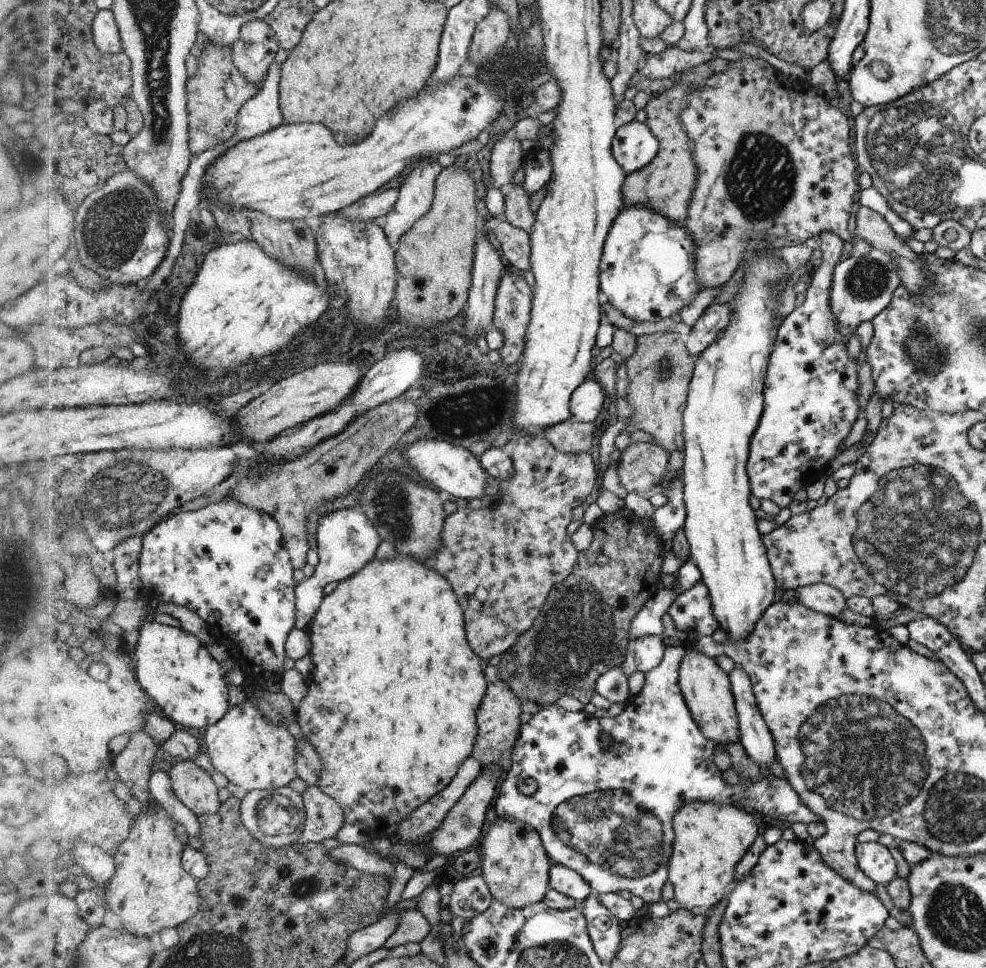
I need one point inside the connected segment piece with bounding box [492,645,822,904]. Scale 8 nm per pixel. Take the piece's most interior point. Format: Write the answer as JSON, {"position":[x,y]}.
{"position":[658,754]}

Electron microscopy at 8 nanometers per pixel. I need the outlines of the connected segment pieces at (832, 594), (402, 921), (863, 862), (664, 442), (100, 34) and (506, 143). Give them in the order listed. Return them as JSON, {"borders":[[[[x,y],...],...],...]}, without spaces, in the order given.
{"borders":[[[[816,583],[805,587],[798,587],[797,600],[800,604],[815,610],[817,613],[833,617],[846,608],[846,598],[836,587],[826,583]]],[[[420,909],[399,911],[399,925],[394,934],[385,942],[387,949],[408,944],[408,942],[418,942],[419,944],[429,935],[431,926]]],[[[878,841],[858,843],[858,846],[854,847],[854,853],[859,861],[859,867],[876,884],[886,886],[898,874],[895,857],[888,847]]],[[[656,332],[637,336],[637,347],[627,358],[627,375],[630,391],[627,401],[634,408],[632,420],[639,430],[649,432],[668,452],[684,450],[685,436],[683,415],[687,408],[687,396],[694,374],[694,358],[687,350],[686,337],[675,332]]],[[[101,9],[94,23],[95,41],[102,54],[125,50],[123,36],[116,13],[112,9]]],[[[515,130],[501,136],[491,154],[490,176],[494,186],[502,190],[506,184],[512,184],[514,173],[524,166],[526,155],[521,149],[521,142],[515,137]]]]}

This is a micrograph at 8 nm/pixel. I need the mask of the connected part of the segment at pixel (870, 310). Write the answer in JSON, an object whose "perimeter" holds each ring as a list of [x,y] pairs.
{"perimeter":[[[872,249],[869,254],[849,257],[835,266],[831,282],[831,311],[838,324],[841,342],[846,345],[852,334],[863,324],[879,315],[891,304],[896,287],[899,286],[899,272],[893,255]]]}

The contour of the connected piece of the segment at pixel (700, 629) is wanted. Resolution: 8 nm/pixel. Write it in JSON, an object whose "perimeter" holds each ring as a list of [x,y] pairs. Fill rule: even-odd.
{"perimeter":[[[702,580],[681,592],[671,603],[674,626],[680,632],[686,632],[689,643],[696,644],[700,637],[711,637],[719,628],[711,604],[708,587]]]}

